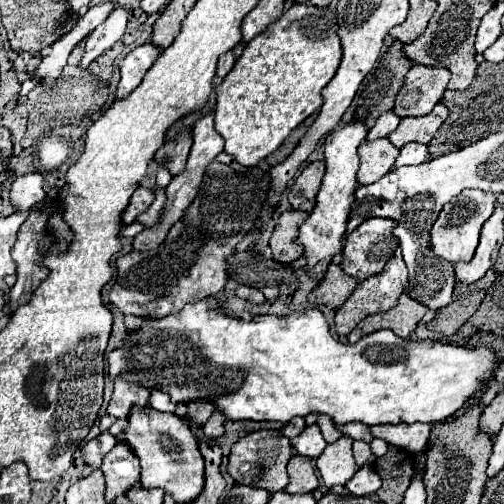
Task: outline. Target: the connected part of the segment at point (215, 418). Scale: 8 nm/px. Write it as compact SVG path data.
M214 411L214 415L210 415L210 419L208 419L208 423L202 427L202 431L204 431L204 435L208 437L208 439L218 439L218 437L222 437L224 435L224 415L220 413L220 411Z

